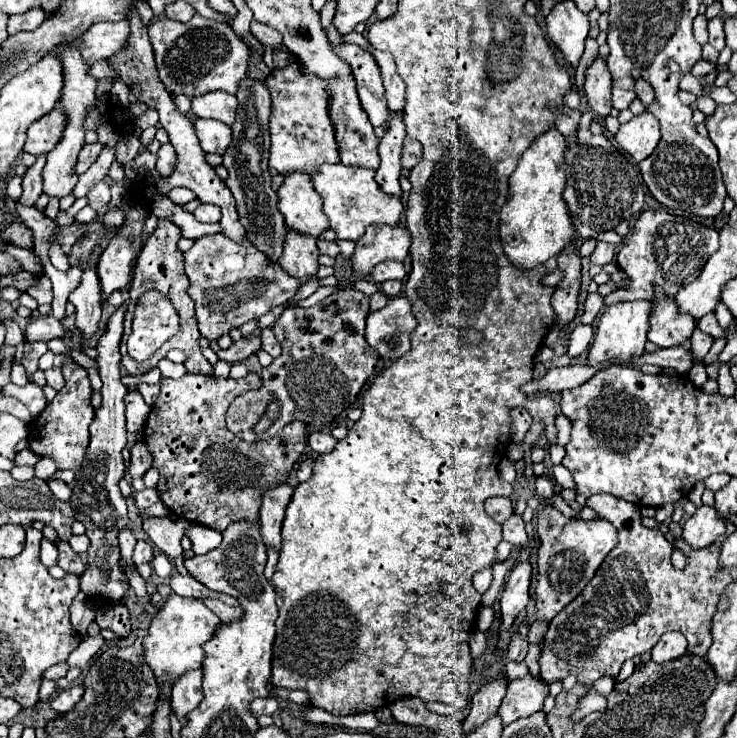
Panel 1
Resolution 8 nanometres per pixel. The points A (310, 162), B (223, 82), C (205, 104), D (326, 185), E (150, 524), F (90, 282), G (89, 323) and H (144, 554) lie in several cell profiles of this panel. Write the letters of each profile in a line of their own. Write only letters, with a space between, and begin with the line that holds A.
A
B
C
D
E
F G
H

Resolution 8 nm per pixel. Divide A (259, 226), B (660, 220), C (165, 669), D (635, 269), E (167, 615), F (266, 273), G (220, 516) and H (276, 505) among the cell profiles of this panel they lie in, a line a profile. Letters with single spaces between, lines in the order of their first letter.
A
B D
C E
F
G
H

